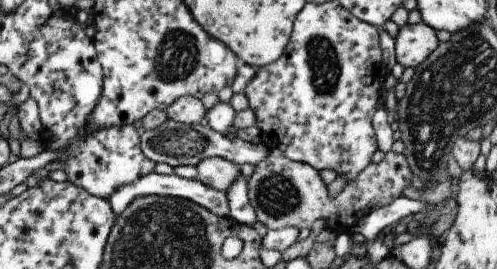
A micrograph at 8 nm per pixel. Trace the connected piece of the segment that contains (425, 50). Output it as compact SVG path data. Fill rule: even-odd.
M423 22L406 23L399 29L394 41L396 62L404 68L419 66L440 43L436 30Z

